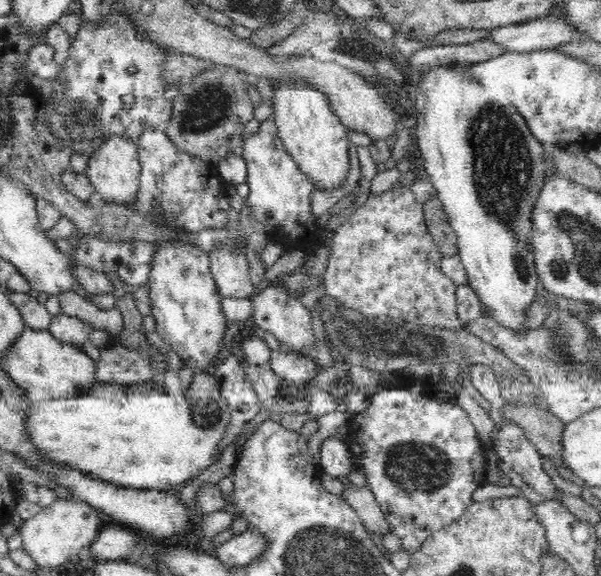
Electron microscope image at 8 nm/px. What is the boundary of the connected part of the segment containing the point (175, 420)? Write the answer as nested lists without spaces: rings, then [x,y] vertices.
[[[197,371],[191,390],[179,398],[167,394],[147,396],[135,390],[125,390],[125,387],[125,384],[96,381],[95,386],[71,398],[32,401],[27,422],[32,444],[56,465],[80,469],[89,477],[100,478],[123,488],[170,491],[175,484],[183,486],[185,480],[202,474],[213,462],[215,448],[232,422],[229,403],[221,396],[220,385],[213,375]]]

